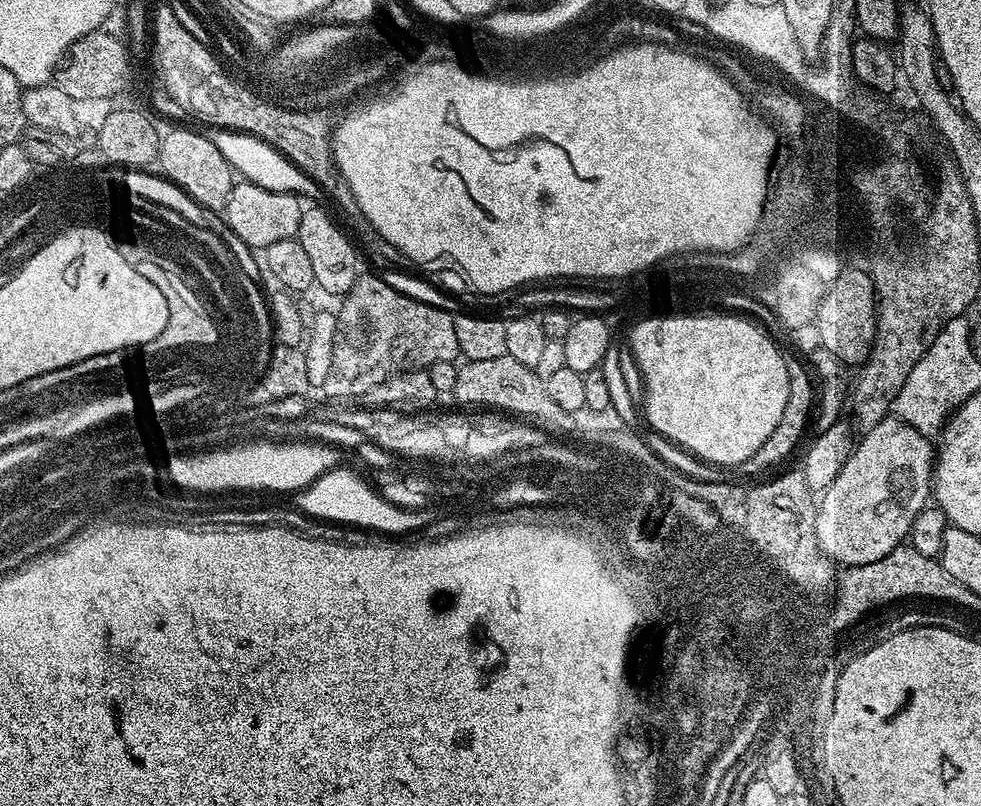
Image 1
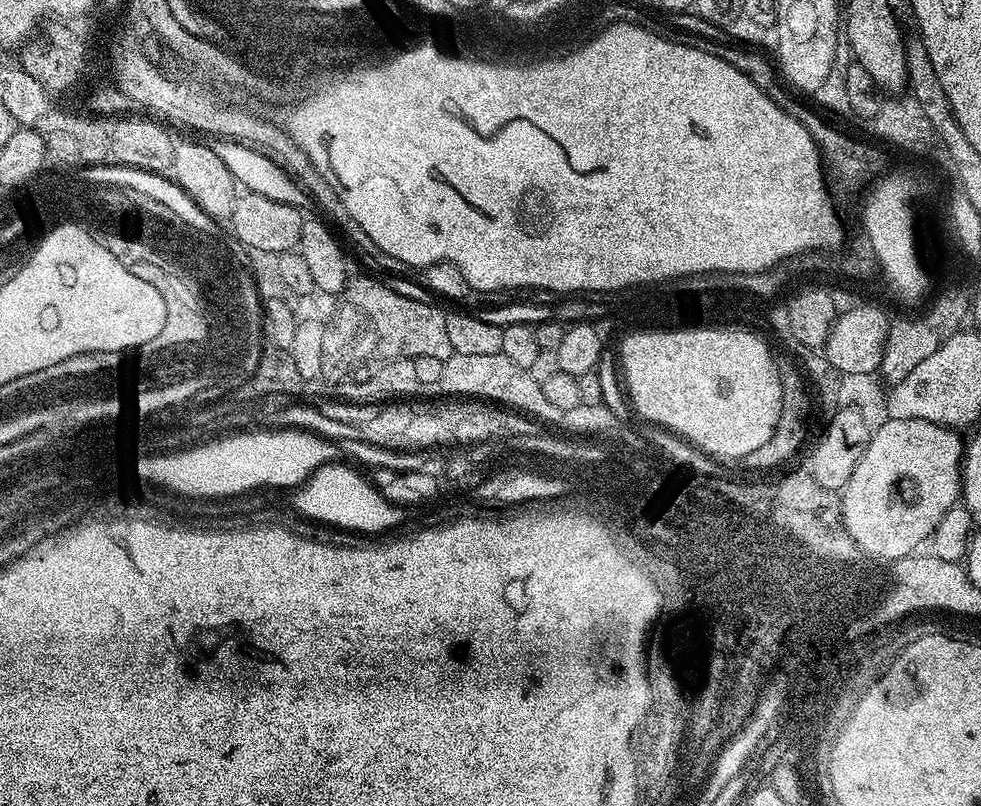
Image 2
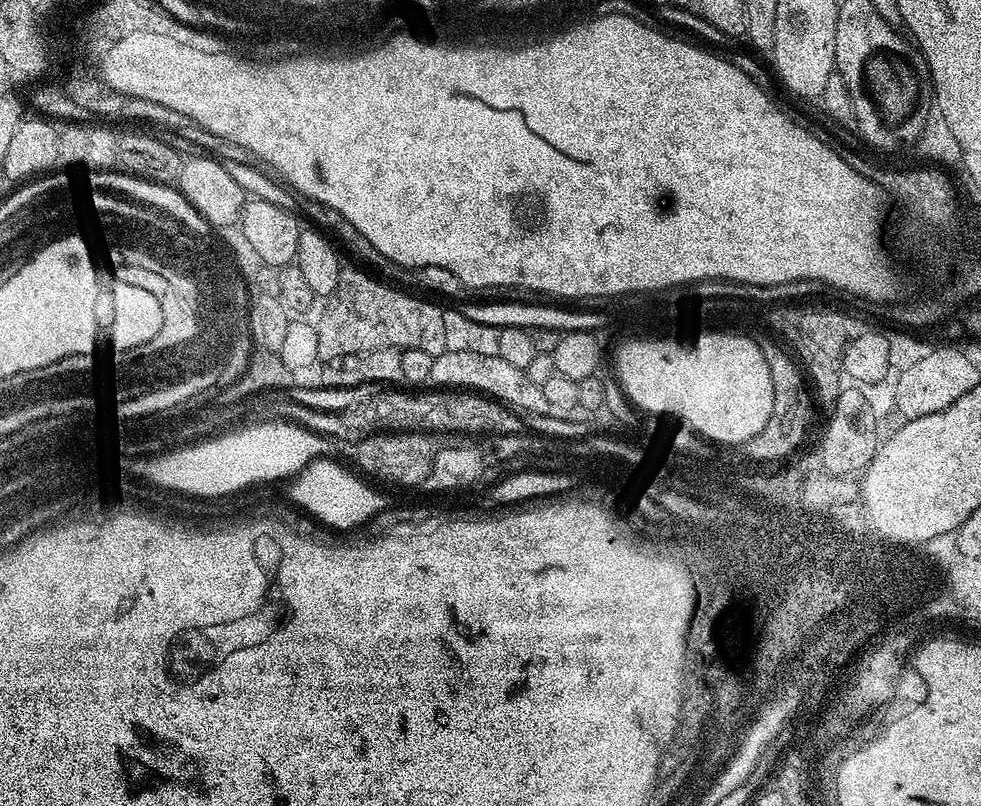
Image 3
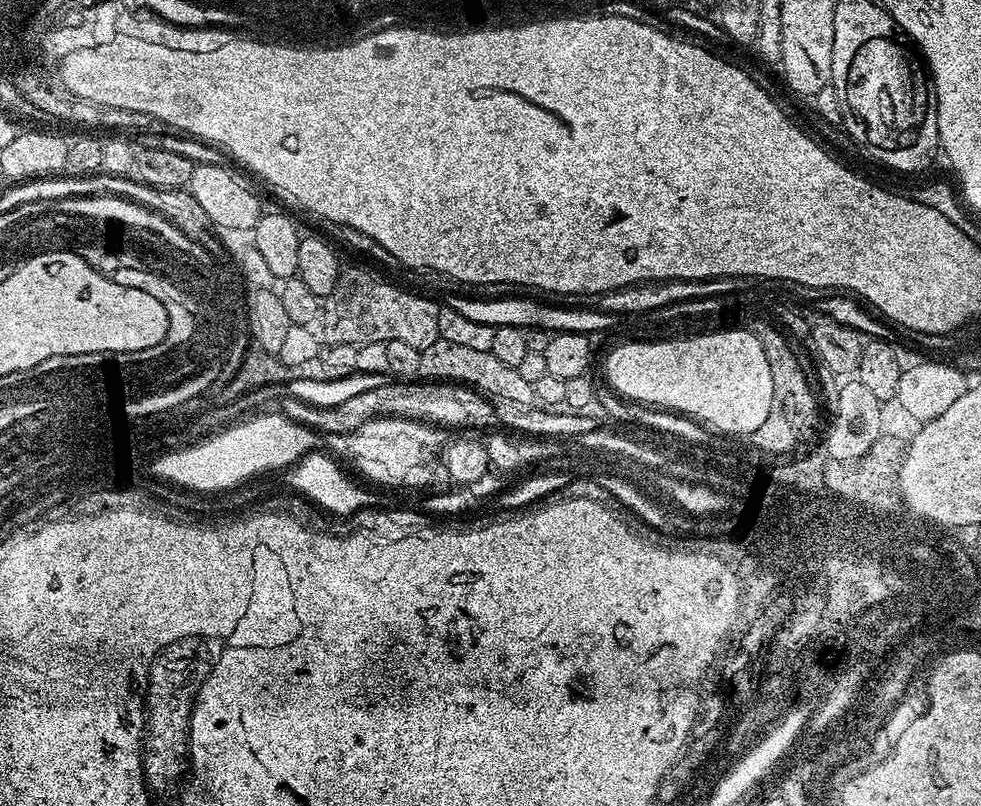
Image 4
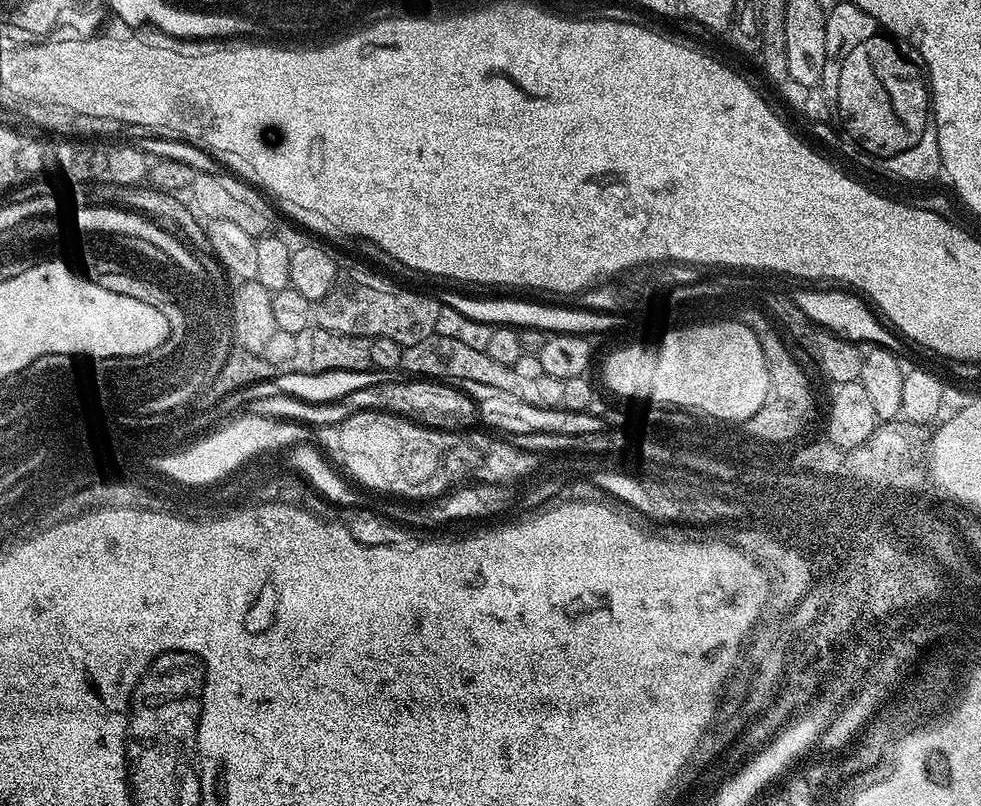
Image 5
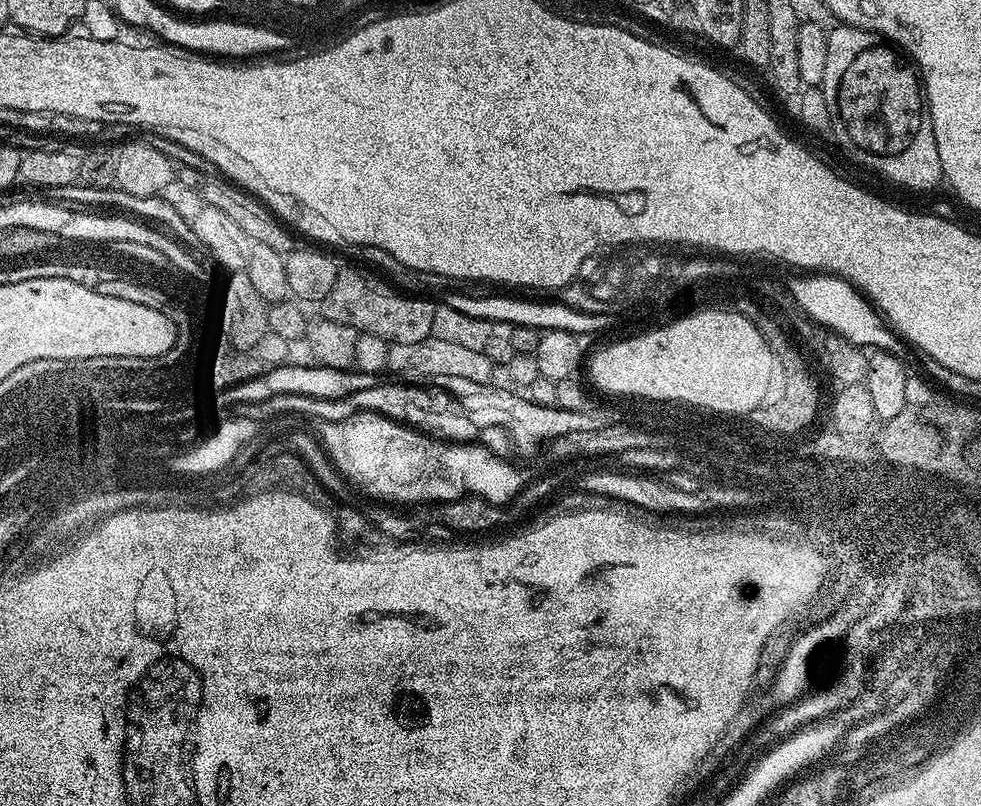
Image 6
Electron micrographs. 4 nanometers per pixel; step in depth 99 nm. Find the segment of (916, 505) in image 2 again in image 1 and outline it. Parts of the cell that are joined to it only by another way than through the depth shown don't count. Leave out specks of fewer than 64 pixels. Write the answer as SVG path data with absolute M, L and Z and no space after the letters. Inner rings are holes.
M892 414L878 422L878 426L867 429L863 435L860 445L857 448L855 445L849 451L846 466L842 466L842 470L819 497L816 510L817 542L822 552L840 566L878 562L878 558L886 558L886 554L901 547L912 523L924 508L929 507L933 495L934 444L927 435Z

